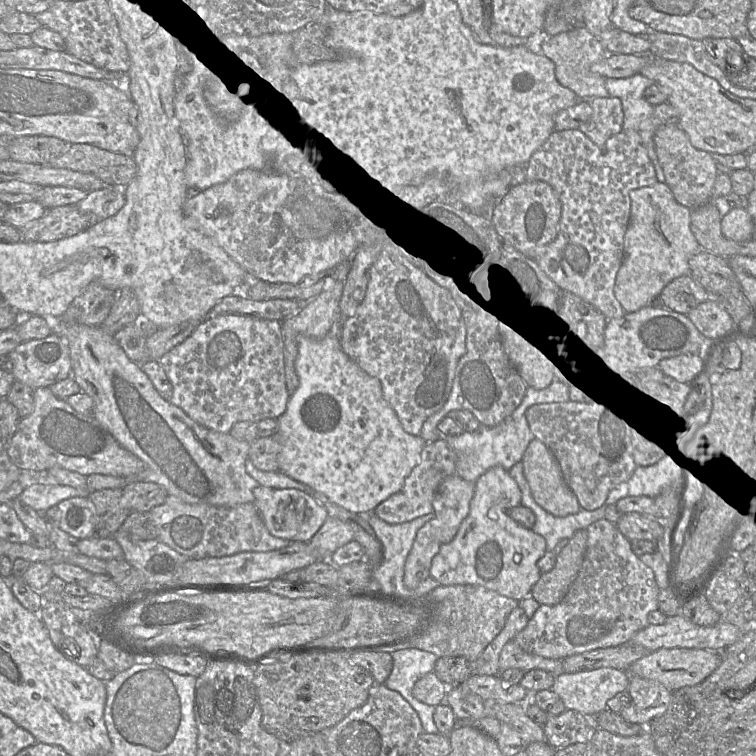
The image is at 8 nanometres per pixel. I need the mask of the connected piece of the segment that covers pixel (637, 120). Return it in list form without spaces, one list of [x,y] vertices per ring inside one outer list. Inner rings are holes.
[[[636,74],[627,78],[607,78],[605,87],[611,97],[621,100],[624,114],[623,130],[634,130],[639,133],[655,168],[657,180],[664,183],[665,176],[654,145],[655,132],[663,123],[655,116],[654,106],[643,96],[645,89],[653,84],[651,79]]]

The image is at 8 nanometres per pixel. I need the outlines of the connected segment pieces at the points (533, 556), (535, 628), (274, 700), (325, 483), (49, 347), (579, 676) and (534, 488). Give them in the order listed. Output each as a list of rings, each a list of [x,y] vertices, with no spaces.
[[[494,466],[483,473],[475,483],[474,496],[470,510],[462,521],[453,540],[440,547],[430,566],[430,577],[442,586],[478,585],[495,591],[500,595],[521,601],[531,594],[533,586],[542,574],[537,562],[546,553],[546,540],[532,529],[525,528],[509,516],[509,511],[521,505],[521,491],[509,471]]]
[[[603,518],[586,528],[587,547],[581,569],[563,600],[556,605],[540,605],[525,628],[513,641],[525,652],[549,659],[559,659],[630,641],[635,633],[649,625],[648,614],[658,610],[660,589],[650,567],[635,555],[631,542],[615,524]]]
[[[345,653],[289,654],[254,667],[254,684],[262,709],[261,725],[266,731],[285,743],[290,743],[308,734],[325,733],[350,711],[365,703],[369,688],[374,683],[373,676],[361,666],[350,663]]]
[[[338,327],[321,339],[314,339],[307,336],[298,337],[298,355],[295,362],[295,368],[299,377],[299,386],[291,394],[287,404],[286,411],[278,420],[278,430],[273,435],[281,444],[281,451],[278,456],[279,471],[293,478],[294,480],[306,484],[314,490],[326,495],[332,502],[347,509],[350,512],[358,514],[371,514],[374,509],[391,495],[399,492],[405,482],[405,479],[413,468],[419,463],[421,452],[426,442],[420,435],[407,433],[393,408],[385,400],[380,381],[363,371],[347,354],[342,350]]]
[[[52,333],[43,339],[22,342],[8,354],[13,364],[13,375],[19,381],[33,389],[50,387],[72,375],[72,364],[68,344],[59,333]]]
[[[598,668],[576,673],[561,673],[555,677],[551,690],[563,701],[568,710],[575,710],[584,715],[597,715],[607,709],[607,701],[617,693],[627,690],[630,676],[625,670]]]
[[[534,438],[523,458],[524,476],[536,503],[557,517],[576,514],[581,509],[575,493],[565,482],[557,459],[551,450]]]

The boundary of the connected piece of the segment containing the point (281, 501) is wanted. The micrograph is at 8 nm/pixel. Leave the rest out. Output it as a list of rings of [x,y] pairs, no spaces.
[[[259,485],[253,490],[253,504],[267,530],[290,542],[309,542],[328,517],[327,510],[309,494],[294,488],[276,489]]]

